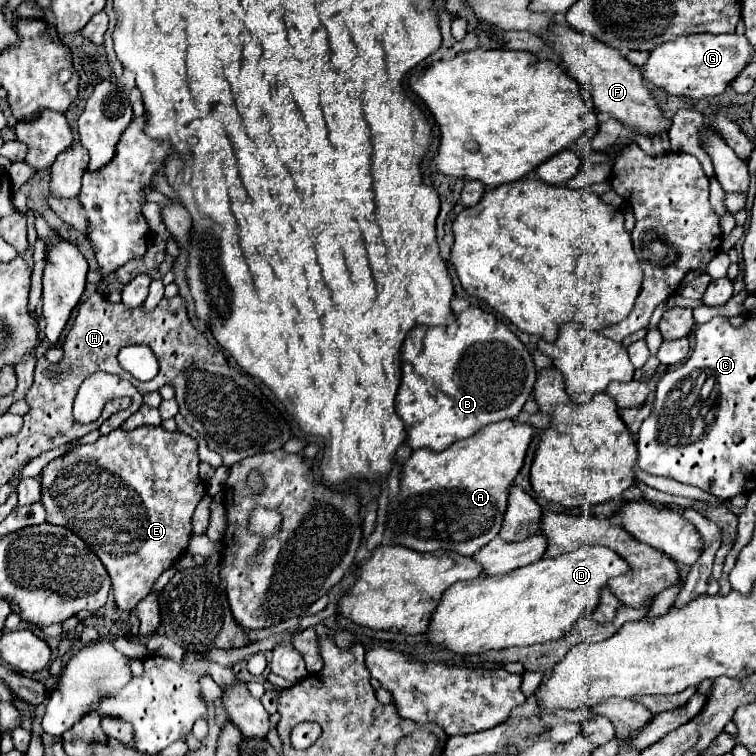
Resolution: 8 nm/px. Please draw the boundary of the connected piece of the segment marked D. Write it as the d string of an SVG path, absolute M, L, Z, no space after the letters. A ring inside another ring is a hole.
M544 534L514 544L494 538L474 556L484 572L492 576L456 582L444 592L428 630L430 642L446 644L446 648L454 648L458 654L478 654L556 640L570 632L590 608L598 606L600 592L610 578L630 572L626 560L606 546L582 546L556 558L544 558L546 548L548 538Z

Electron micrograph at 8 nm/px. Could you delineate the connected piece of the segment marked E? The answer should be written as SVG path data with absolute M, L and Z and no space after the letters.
M140 426L134 430L116 428L100 436L94 444L76 446L42 470L46 522L70 528L92 548L112 578L112 594L120 610L134 610L152 592L158 576L186 552L194 508L206 494L206 484L198 476L198 462L198 446L192 436L168 432L162 426Z

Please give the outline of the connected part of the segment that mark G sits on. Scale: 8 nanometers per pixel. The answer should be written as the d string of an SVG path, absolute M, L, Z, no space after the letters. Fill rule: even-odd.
M690 34L656 46L650 52L642 76L670 96L704 98L722 94L730 88L734 76L748 66L750 58L754 58L754 46L748 42L746 34Z

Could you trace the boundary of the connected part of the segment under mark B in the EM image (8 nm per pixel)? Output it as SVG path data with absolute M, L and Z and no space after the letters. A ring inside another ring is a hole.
M470 306L456 314L456 322L450 326L418 326L402 346L402 384L396 396L396 414L404 420L408 432L406 444L412 450L430 448L438 452L456 440L472 436L490 422L516 418L532 394L534 382L536 366L532 354L502 320L482 308Z

